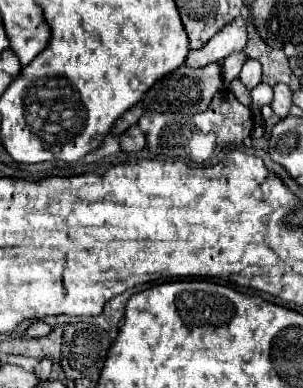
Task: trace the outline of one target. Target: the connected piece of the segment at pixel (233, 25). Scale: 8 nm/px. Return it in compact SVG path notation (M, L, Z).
M237 16L237 20L231 20L217 32L201 50L191 50L185 66L189 68L203 68L211 62L223 62L233 52L243 52L247 44L247 20L243 16Z

